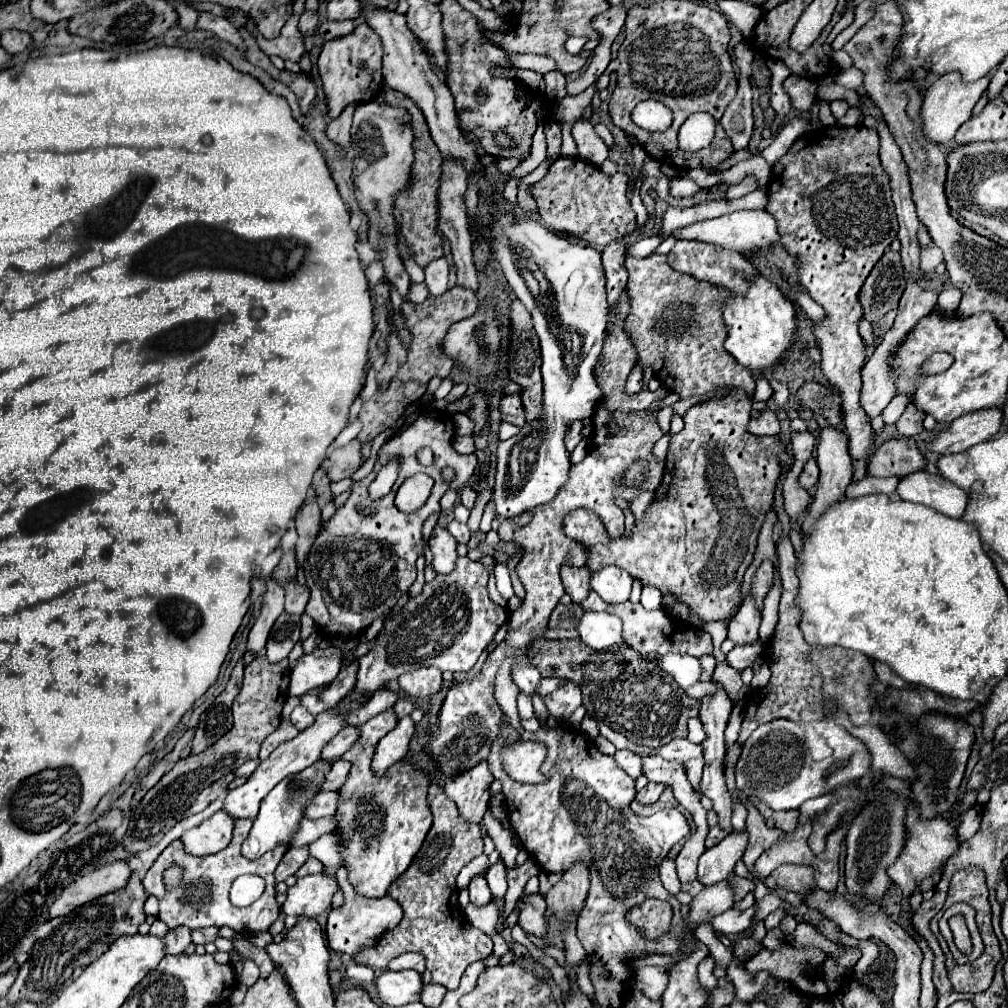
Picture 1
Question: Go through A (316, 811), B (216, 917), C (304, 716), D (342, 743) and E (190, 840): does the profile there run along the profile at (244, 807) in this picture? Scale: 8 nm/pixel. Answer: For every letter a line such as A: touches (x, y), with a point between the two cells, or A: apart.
A: apart
B: touches (245, 817)
C: touches (308, 725)
D: touches (329, 740)
E: touches (228, 815)

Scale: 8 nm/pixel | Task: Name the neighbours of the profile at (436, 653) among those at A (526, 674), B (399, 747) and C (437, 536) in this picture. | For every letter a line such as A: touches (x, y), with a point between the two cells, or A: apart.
A: apart
B: apart
C: touches (447, 572)

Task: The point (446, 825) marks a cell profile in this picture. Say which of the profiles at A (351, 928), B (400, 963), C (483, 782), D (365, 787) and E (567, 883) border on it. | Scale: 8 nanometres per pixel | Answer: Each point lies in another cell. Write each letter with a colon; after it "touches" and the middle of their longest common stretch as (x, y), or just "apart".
A: touches (386, 931)
B: touches (410, 952)
C: touches (457, 807)
D: touches (423, 840)
E: apart

